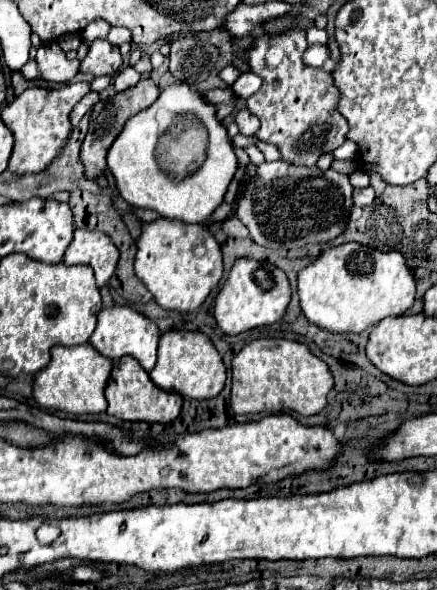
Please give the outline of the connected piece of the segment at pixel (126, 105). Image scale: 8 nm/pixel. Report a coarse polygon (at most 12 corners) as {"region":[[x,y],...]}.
{"region":[[153,79],[99,101],[81,147],[85,175],[107,171],[105,153],[125,121],[159,97]]}

